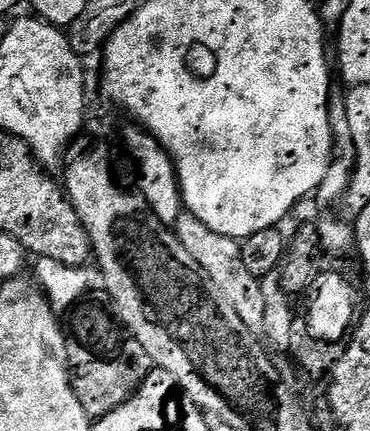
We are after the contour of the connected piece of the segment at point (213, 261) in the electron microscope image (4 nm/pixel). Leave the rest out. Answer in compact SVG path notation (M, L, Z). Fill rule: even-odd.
M191 214L181 215L174 225L174 231L176 237L182 242L182 246L186 246L190 254L194 254L198 266L202 266L206 274L210 274L214 286L218 286L218 290L226 294L234 310L238 310L238 318L242 318L242 322L246 322L248 328L259 329L264 323L266 303L262 294L261 281L254 274L250 274L250 270L246 270L246 262L242 258L240 249L241 241L226 238L222 234L214 234L214 230L206 226L206 222L202 222L197 216Z

